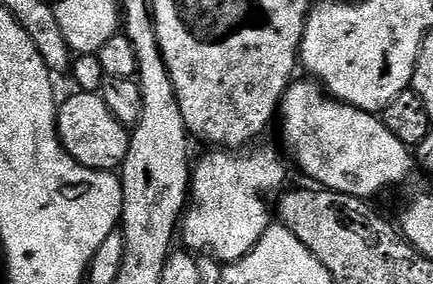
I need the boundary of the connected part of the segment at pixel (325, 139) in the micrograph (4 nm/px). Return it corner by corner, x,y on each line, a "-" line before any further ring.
306,80
310,82
295,81
290,89
286,91
280,107
280,122
282,118
282,142
286,145
285,153
298,161
298,166
311,178
311,183
317,184
319,187
327,190
335,190
341,194
354,194
357,198
373,199
373,194
378,194
381,190
386,190
389,186
394,186
397,182
402,182
410,174
410,169
416,166
416,158
412,153
411,147
406,146
400,140
396,140
396,136
392,136
392,132
388,132
388,128
382,122
381,117
369,114
366,110
358,110
355,106
350,106
347,102
340,102
329,97
321,85
314,80

